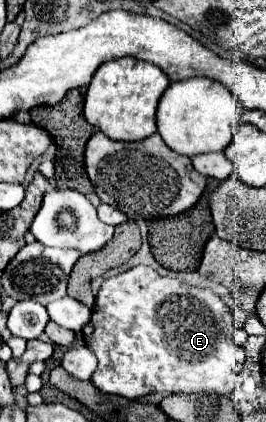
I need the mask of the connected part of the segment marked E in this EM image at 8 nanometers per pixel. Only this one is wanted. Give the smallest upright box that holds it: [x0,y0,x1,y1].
[82,265,244,399]

